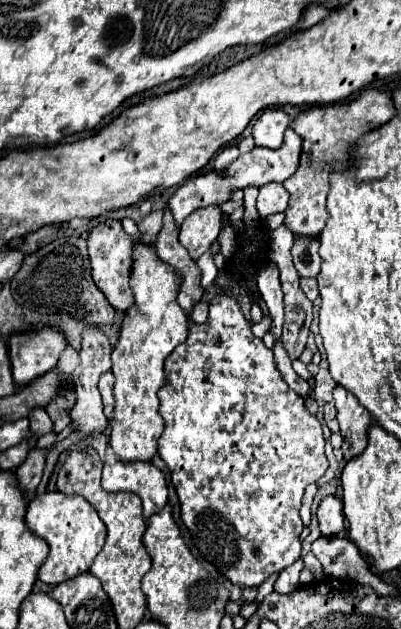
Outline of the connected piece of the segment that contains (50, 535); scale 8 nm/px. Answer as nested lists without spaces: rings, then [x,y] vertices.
[[[59,491],[35,495],[27,505],[25,525],[49,545],[49,555],[39,569],[39,579],[47,585],[59,585],[89,571],[93,559],[105,545],[105,525],[81,495],[63,495]]]

